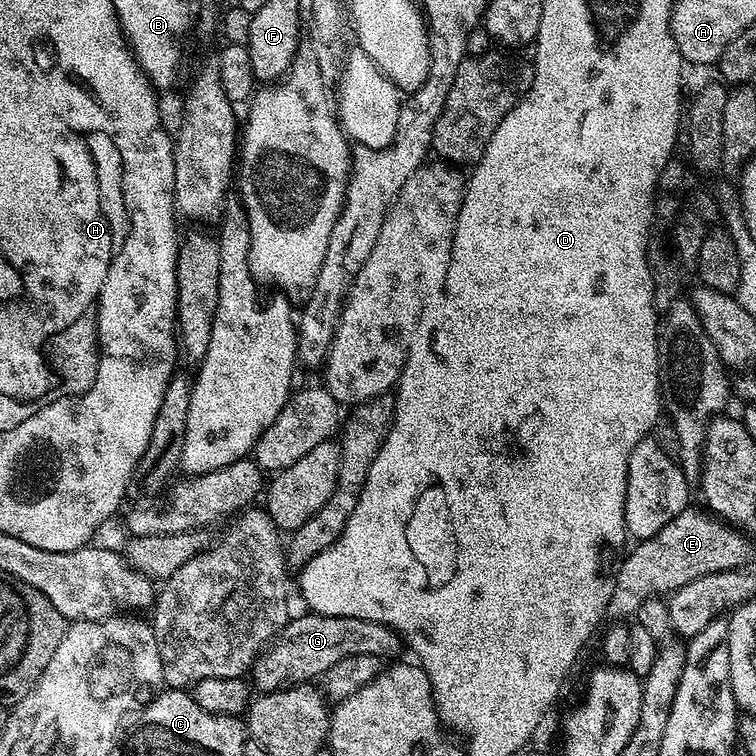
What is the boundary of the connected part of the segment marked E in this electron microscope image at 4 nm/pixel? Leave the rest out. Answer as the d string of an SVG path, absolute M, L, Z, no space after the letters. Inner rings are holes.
M695 506L684 508L682 514L666 522L658 534L639 541L635 545L637 548L625 560L623 557L619 561L607 611L609 617L613 616L613 621L624 622L635 617L657 594L677 592L686 586L686 582L694 582L715 572L735 572L745 567L743 564L752 556L753 541L740 529L704 512L699 512Z

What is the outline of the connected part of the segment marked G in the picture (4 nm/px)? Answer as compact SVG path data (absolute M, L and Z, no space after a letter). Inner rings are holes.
M307 614L289 619L282 638L277 639L263 654L256 657L250 673L250 684L257 693L276 692L294 684L307 684L323 677L330 666L342 662L342 658L354 658L354 654L379 656L381 661L392 662L406 645L400 633L382 622L370 622L366 618L345 616L317 616Z

